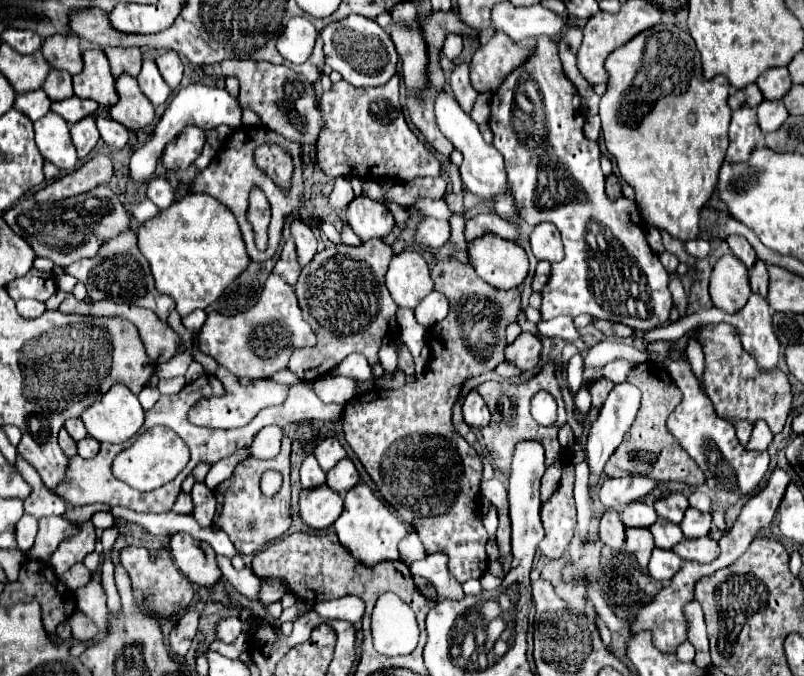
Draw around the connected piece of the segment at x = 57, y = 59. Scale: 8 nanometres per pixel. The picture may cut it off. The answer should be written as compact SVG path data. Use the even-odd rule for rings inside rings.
M54 34L44 40L42 54L48 64L56 70L66 70L72 76L82 70L82 54L76 36L62 36Z

